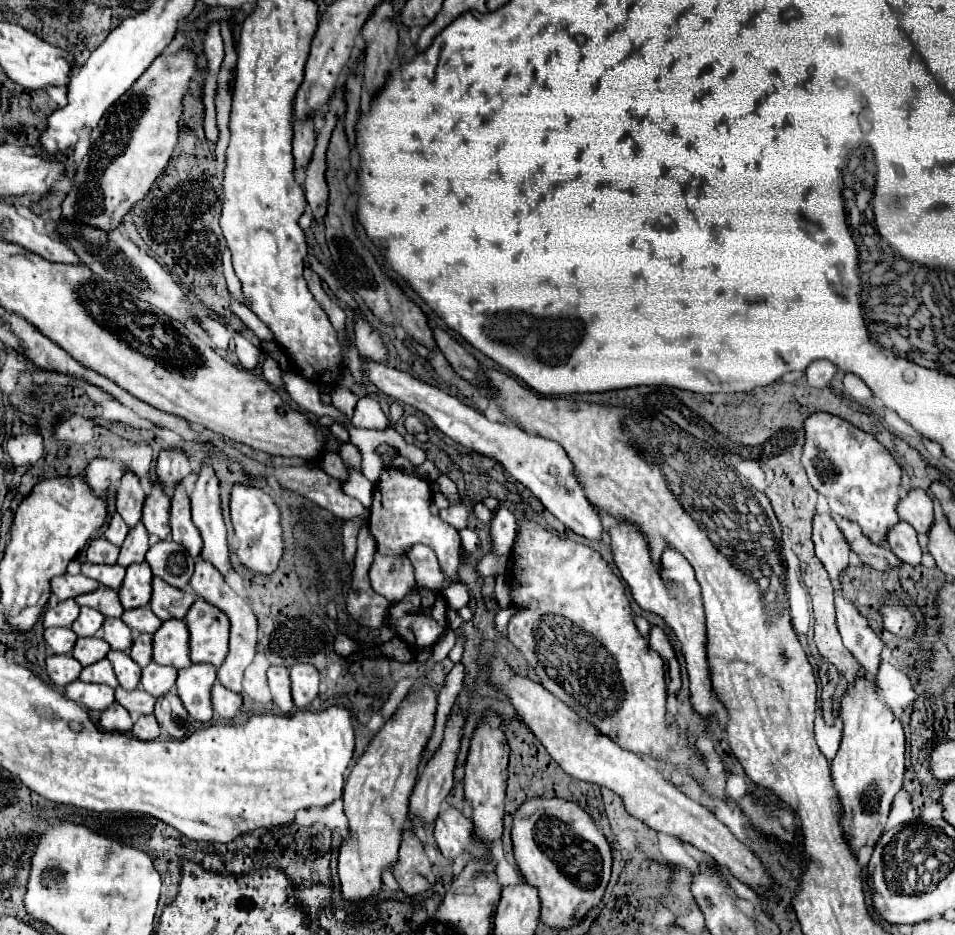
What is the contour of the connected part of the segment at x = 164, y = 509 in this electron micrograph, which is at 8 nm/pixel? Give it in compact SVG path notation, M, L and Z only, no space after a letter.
M159 482L153 484L151 492L145 498L141 522L145 524L145 528L147 528L149 534L155 534L161 540L171 530L169 528L169 496L163 490L163 486L159 486Z

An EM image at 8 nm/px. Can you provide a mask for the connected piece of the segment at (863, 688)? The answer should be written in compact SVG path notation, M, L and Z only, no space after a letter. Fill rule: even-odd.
M861 678L855 682L855 688L855 696L843 696L841 700L841 718L845 726L839 752L831 762L831 778L843 808L843 834L855 856L859 856L863 846L875 846L879 840L891 804L901 790L905 772L905 736L901 722L877 698L871 680Z

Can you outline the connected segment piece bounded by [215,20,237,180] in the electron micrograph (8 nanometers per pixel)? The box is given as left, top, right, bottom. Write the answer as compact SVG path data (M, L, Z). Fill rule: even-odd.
M221 20L221 36L225 42L225 60L221 64L219 72L219 82L217 82L217 96L215 96L215 106L217 106L217 126L219 126L219 142L217 142L217 178L223 180L223 170L225 170L225 150L229 144L229 112L231 112L231 78L233 78L233 68L235 68L235 48L233 48L233 38L231 32L227 30L227 22Z

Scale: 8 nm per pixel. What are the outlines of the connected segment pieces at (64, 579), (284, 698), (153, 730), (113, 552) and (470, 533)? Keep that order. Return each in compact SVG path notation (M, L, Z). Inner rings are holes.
M63 574L51 580L51 590L59 600L69 600L69 598L77 598L79 594L87 594L91 590L95 590L99 586L99 582L95 582L93 578L87 578L83 574L71 576L71 574Z
M271 666L267 670L267 678L269 678L269 688L271 688L273 702L279 706L279 710L283 714L291 714L293 712L293 698L291 698L289 672L281 666Z
M139 716L133 724L133 736L139 740L155 740L159 738L159 724L153 716Z
M95 538L91 540L87 548L87 562L93 564L115 564L117 562L119 548L107 542L107 538Z
M459 530L459 534L461 534L461 540L463 540L463 548L465 548L467 552L477 550L479 538L477 538L477 532L475 532L475 530Z

